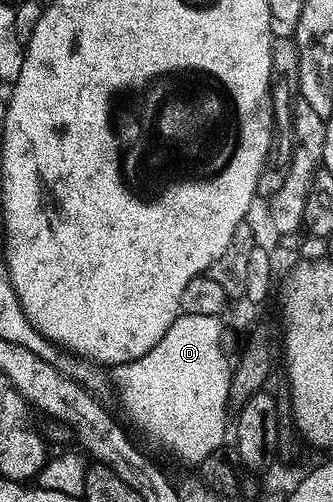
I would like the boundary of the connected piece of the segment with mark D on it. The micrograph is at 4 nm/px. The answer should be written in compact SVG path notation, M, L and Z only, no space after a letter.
M182 313L167 328L163 340L151 348L139 360L126 362L112 371L111 378L115 390L121 393L121 406L129 413L129 418L150 438L165 450L170 450L185 462L200 464L211 452L226 445L225 410L230 409L229 389L231 388L231 362L225 359L225 330L221 318L215 316L195 316Z

